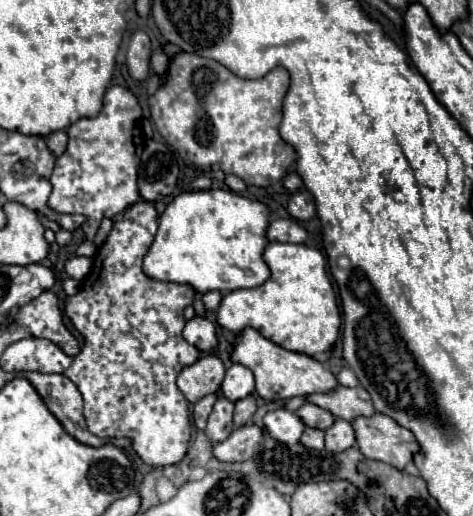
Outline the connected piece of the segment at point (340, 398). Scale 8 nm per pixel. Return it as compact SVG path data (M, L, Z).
M339 386L327 394L307 394L305 396L307 402L329 410L335 418L343 418L343 420L355 420L357 416L373 416L375 408L371 402L369 392L363 386L357 388L345 388Z

